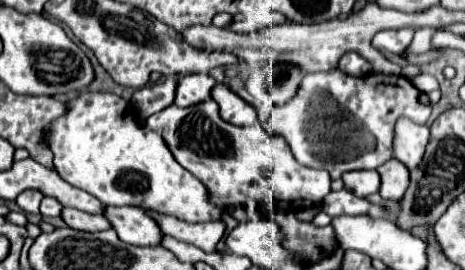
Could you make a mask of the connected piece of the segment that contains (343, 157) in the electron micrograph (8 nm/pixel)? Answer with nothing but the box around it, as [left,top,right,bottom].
[269,69,431,181]

